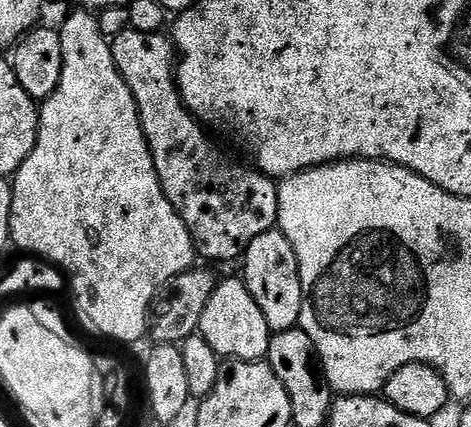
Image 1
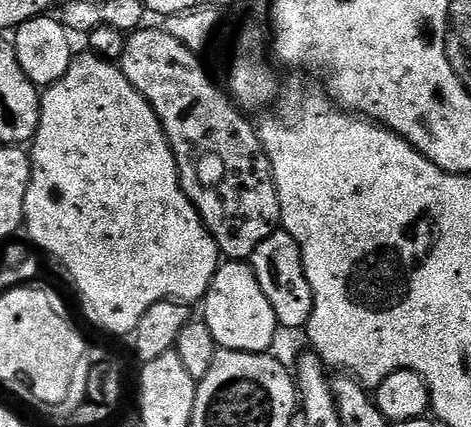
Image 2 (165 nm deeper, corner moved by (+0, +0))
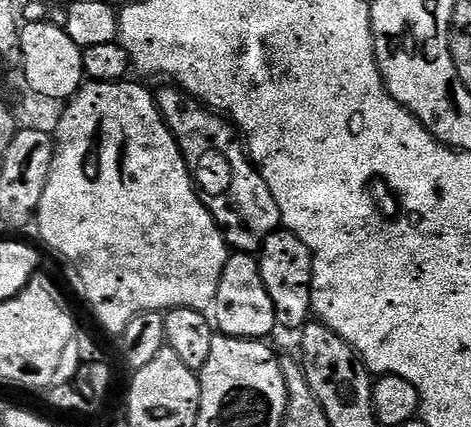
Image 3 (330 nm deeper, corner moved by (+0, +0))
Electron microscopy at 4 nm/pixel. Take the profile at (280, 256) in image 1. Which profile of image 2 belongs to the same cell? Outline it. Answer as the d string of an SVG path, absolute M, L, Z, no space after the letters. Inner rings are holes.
M283 230L270 234L270 238L266 238L258 250L254 250L250 263L258 278L258 286L262 286L262 294L266 294L266 298L270 298L270 306L274 306L277 325L281 329L307 329L314 298L302 262L302 250L292 235Z

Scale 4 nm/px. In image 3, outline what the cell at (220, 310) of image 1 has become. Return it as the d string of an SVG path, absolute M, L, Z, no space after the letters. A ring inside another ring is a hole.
M233 251L225 259L216 291L215 307L215 327L225 336L239 340L264 340L272 331L277 331L274 302L270 302L270 294L266 294L266 286L260 277L260 262L255 255Z

